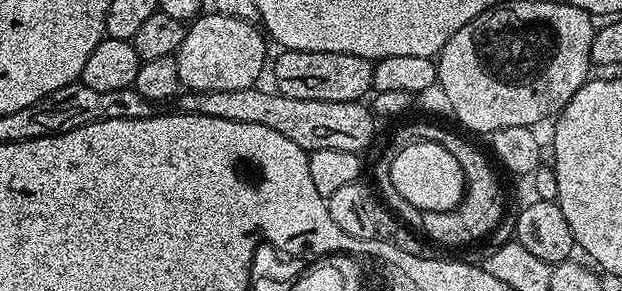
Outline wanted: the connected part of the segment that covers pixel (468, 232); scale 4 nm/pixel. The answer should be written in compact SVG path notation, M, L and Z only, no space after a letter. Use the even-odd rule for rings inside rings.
M469 141L465 146L449 146L447 152L451 152L451 156L455 156L465 170L465 197L462 198L461 205L456 210L439 215L425 212L419 217L419 211L414 206L408 206L403 200L403 196L399 196L399 192L395 192L395 184L391 184L391 176L389 175L389 158L385 156L377 162L377 182L375 181L375 186L383 199L384 205L394 215L399 216L401 222L413 224L416 218L421 218L415 226L426 239L445 238L446 243L452 244L456 238L461 238L461 248L465 248L472 242L482 241L486 237L486 234L481 231L481 226L477 226L477 210L481 210L481 206L477 206L477 174L494 174L495 166L488 157L485 159L476 150L476 145L472 141Z

